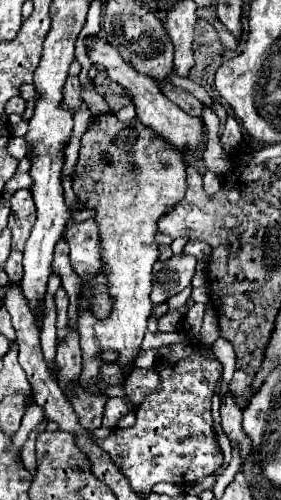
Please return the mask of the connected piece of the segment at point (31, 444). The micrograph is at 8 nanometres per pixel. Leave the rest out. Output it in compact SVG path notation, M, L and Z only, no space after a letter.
M41 422L38 427L33 430L24 444L22 448L22 460L24 460L24 464L26 464L26 470L30 470L30 474L32 474L32 478L36 476L36 438L40 432L45 431L46 429L46 422Z

